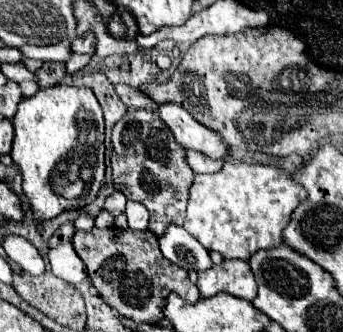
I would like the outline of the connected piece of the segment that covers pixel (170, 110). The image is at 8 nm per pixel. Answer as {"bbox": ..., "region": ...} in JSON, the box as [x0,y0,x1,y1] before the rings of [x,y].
{"bbox":[159,104,229,160],"region":[[[163,104],[159,106],[159,116],[171,128],[175,140],[183,148],[193,148],[209,158],[219,158],[219,160],[229,158],[229,148],[223,142],[223,138],[215,130],[209,130],[207,126],[199,124],[183,106]]]}

